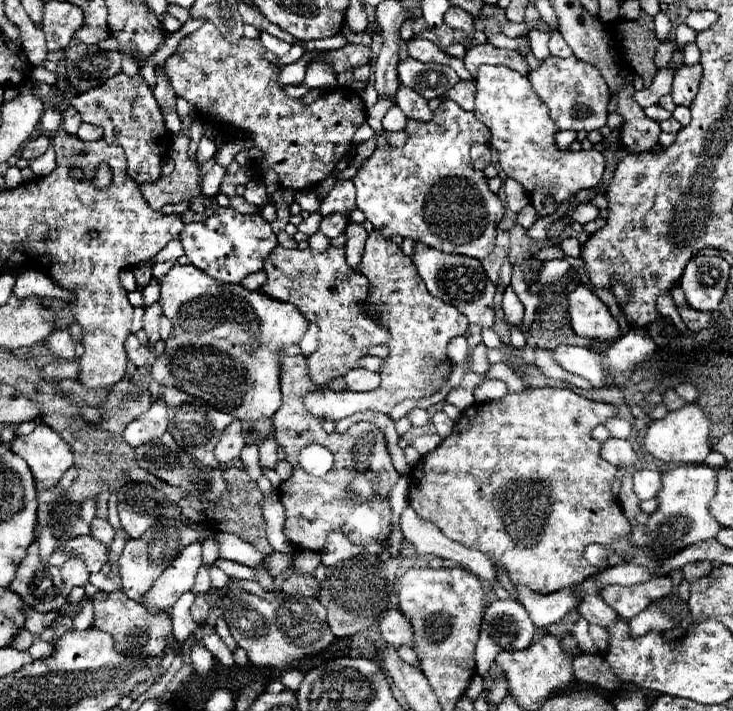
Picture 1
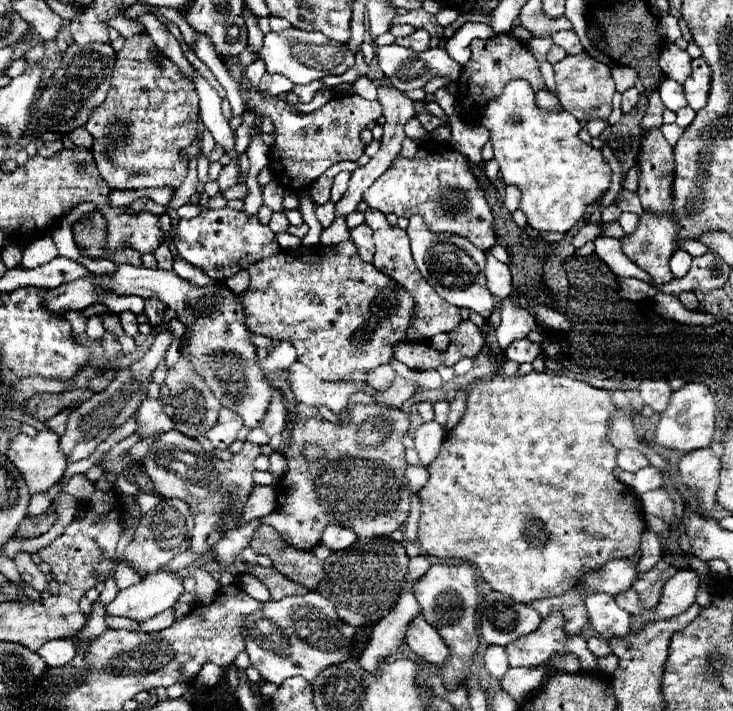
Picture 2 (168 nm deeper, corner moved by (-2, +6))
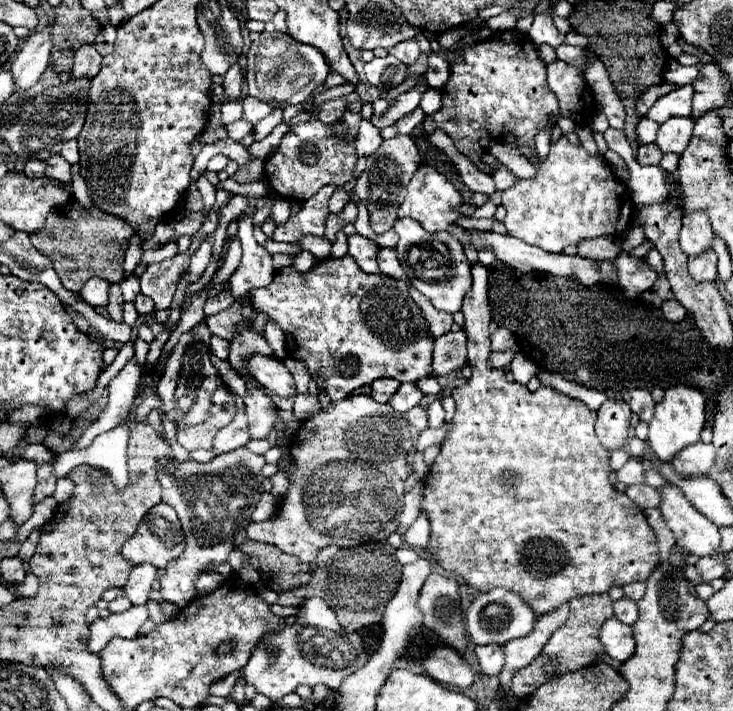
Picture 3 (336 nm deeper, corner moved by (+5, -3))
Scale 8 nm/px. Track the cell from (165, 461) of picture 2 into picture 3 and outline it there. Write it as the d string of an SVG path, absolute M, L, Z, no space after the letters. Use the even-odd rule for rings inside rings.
M247 448L219 454L207 464L199 464L195 460L177 462L175 458L161 458L157 462L157 478L163 486L163 502L175 508L185 532L183 554L167 564L165 576L161 578L161 594L165 600L183 608L197 596L195 580L207 572L211 564L225 562L229 558L235 532L239 532L245 520L251 518L251 512L255 510L263 492L263 464L263 456L253 454Z

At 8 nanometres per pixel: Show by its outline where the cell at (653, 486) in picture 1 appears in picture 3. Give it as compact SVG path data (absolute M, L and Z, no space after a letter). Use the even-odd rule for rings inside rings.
M635 484L635 486L627 486L625 494L641 508L641 510L647 510L647 508L657 508L659 502L661 502L661 494L651 488L649 484Z

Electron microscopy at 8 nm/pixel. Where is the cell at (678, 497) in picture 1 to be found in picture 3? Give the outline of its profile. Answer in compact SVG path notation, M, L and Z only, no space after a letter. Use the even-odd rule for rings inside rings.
M697 442L693 448L685 448L685 452L677 452L677 456L671 460L673 468L683 478L699 478L709 472L713 466L713 444Z

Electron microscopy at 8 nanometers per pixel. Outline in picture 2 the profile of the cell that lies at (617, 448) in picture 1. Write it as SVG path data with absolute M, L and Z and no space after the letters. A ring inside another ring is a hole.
M622 449L618 451L618 467L622 471L632 471L636 473L642 467L648 467L650 461L638 451L638 449Z

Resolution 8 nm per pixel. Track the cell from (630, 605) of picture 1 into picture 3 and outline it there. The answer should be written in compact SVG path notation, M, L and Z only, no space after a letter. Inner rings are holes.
M623 596L621 600L617 600L613 604L613 610L615 610L615 618L625 622L625 624L633 624L637 618L639 618L639 608L637 608L637 602L635 600L629 600L627 596Z

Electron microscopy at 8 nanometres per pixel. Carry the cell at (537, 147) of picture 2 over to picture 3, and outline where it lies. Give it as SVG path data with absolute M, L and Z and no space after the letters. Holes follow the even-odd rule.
M565 136L551 144L551 152L539 162L533 178L517 178L511 188L501 192L501 206L507 210L503 220L507 232L547 252L561 252L585 238L619 238L629 228L633 212L629 192L613 176L611 166L605 166L601 156L589 156L583 146L571 146Z

